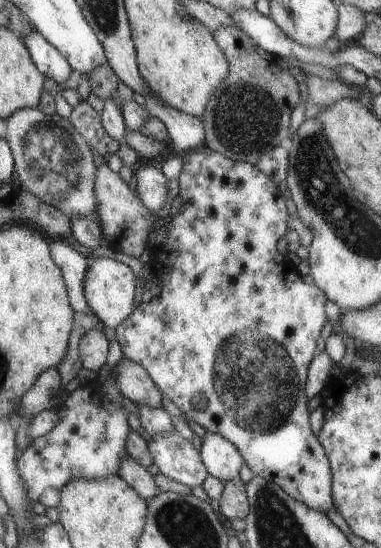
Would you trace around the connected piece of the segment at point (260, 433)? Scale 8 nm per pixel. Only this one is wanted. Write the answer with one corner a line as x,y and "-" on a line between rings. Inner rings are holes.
206,145
192,149
183,156
182,170
177,179
180,188
178,196
183,205
182,210
180,213
171,216
164,241
157,247
150,248
146,257
153,262
154,280
161,287
161,293
159,296
152,296
149,302
142,302
124,318
122,323
115,327
117,333
114,343
115,349
117,349
117,353
128,357
134,363
140,363
140,367
144,367
154,383
161,389
162,395
166,399
170,399
174,405
177,405
185,419
198,423
200,427
204,427
207,433
222,435
224,439
233,443
243,455
246,465
251,469
254,476
258,475
258,477
264,477
264,479
278,484
296,501
308,505
314,511
322,511
322,513
327,514
328,511
335,509
334,494
332,493
334,478
332,477
331,462
328,459
326,448
319,441
319,437
314,437
312,431
310,431
310,419
308,419
310,411
306,407
308,395
304,391
304,385
307,384
306,371
310,371
312,360
315,359
314,353
316,353
316,347
318,347
318,337
322,333
322,327
326,325
324,313
326,313
326,301
328,299
326,299
323,289
314,284
306,285
300,279
301,275
290,273
290,271
296,271
296,269
290,263
286,263
284,255
280,255
278,249
276,249
278,239
289,230
286,201
280,195
278,187
259,166
246,161
234,161
218,151
212,151
-
196,393
204,393
206,399
208,399
208,405
206,405
204,411
192,409
190,399

